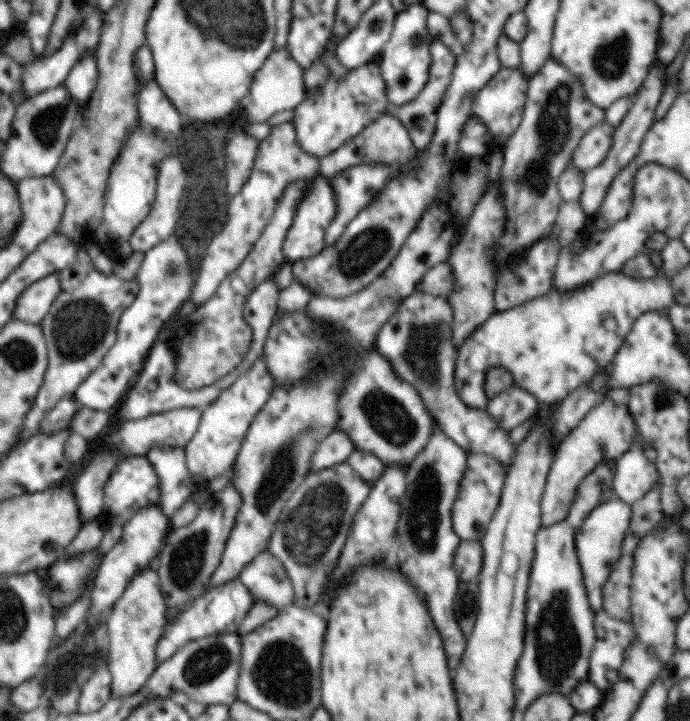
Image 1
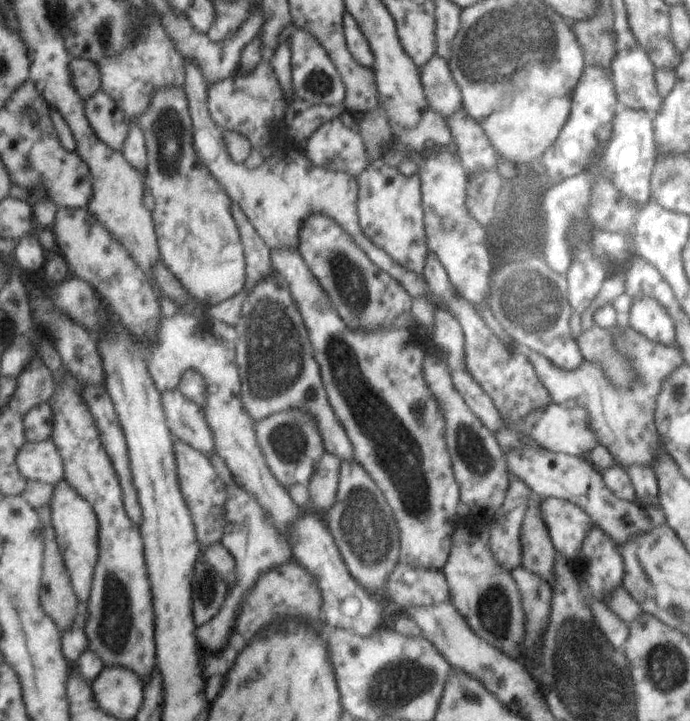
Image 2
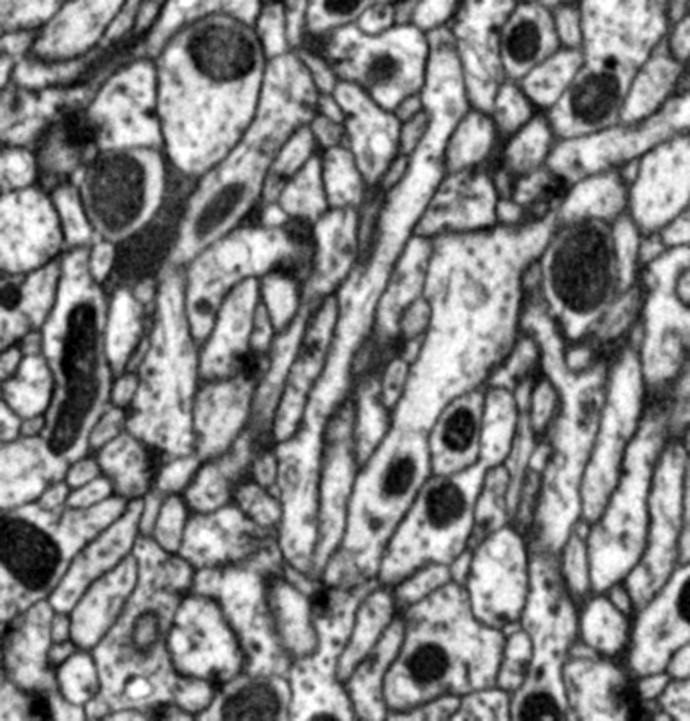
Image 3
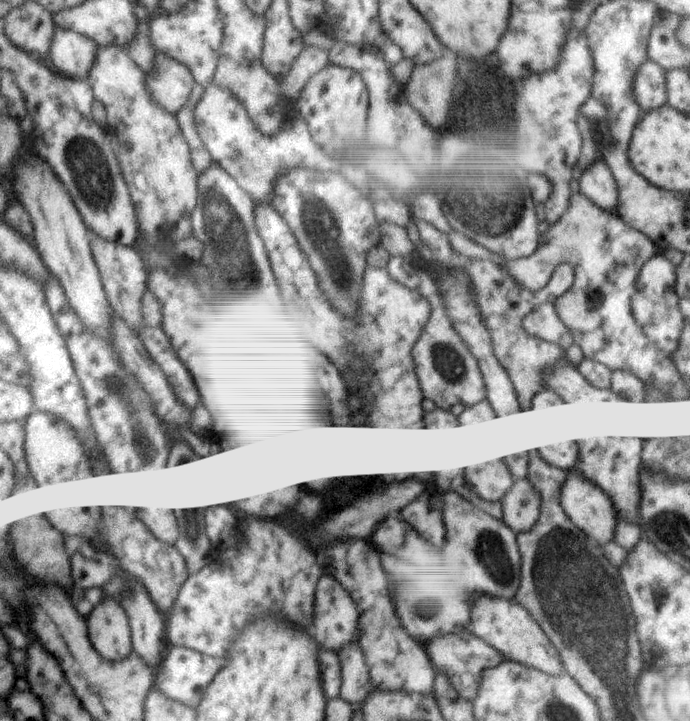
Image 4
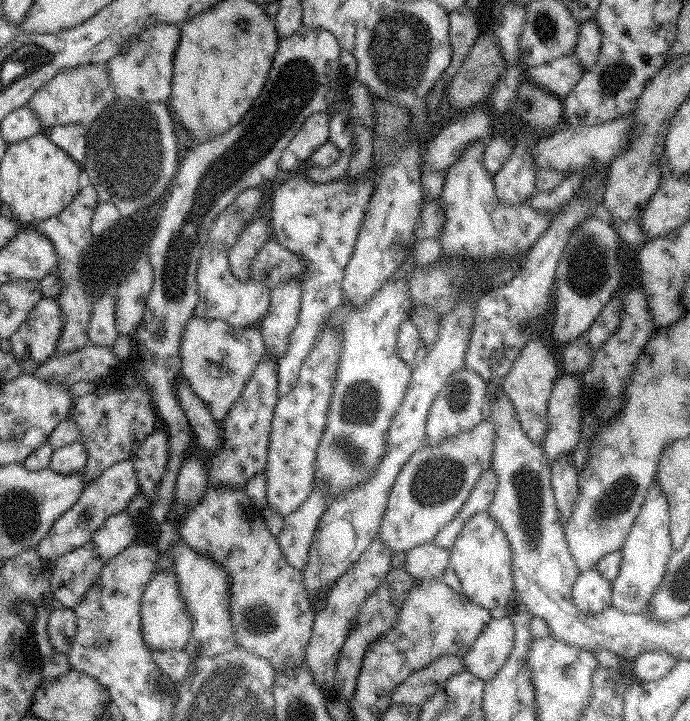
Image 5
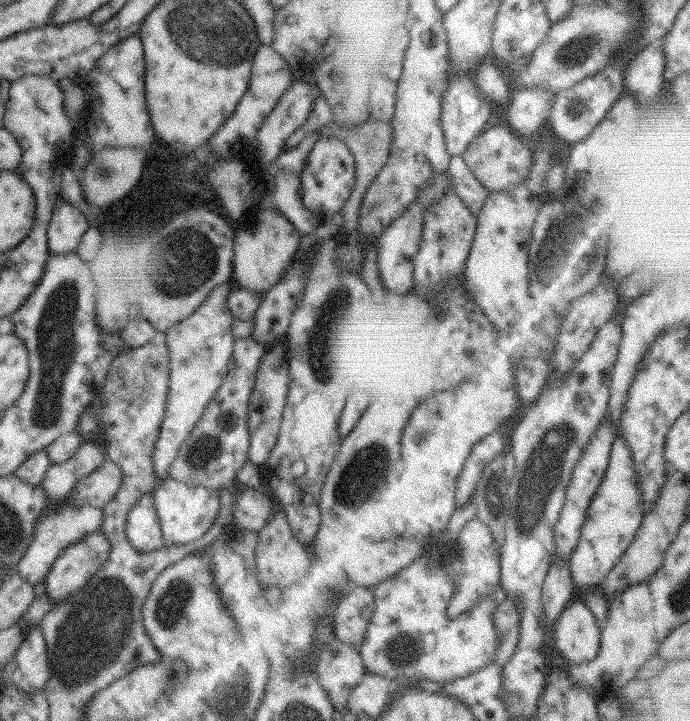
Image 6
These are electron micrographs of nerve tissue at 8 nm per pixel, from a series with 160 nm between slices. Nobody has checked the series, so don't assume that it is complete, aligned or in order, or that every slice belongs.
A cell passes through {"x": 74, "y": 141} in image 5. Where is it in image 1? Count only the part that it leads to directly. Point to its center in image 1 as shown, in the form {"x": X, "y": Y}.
{"x": 34, "y": 304}

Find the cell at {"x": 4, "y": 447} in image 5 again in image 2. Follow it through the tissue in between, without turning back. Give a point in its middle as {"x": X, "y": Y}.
{"x": 622, "y": 419}

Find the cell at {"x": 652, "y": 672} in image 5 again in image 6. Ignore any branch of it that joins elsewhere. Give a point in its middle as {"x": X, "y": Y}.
{"x": 684, "y": 641}

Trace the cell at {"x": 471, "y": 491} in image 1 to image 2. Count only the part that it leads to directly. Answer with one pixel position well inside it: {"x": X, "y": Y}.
{"x": 205, "y": 495}

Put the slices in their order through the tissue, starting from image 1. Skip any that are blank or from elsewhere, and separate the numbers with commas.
1, 2, 4, 6, 3, 5

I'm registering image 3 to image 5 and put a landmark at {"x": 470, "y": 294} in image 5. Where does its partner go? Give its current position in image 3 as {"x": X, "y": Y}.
{"x": 470, "y": 316}

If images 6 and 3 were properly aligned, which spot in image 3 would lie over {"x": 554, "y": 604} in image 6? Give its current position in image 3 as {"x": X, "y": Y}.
{"x": 574, "y": 614}

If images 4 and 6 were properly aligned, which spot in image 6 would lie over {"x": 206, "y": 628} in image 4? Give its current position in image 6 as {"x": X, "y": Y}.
{"x": 476, "y": 644}

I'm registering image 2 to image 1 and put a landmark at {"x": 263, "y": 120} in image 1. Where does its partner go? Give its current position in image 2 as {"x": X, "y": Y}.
{"x": 459, "y": 143}

